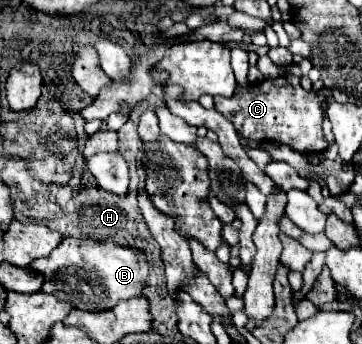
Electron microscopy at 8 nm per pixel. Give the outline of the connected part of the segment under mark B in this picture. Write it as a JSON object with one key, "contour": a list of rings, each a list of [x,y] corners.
{"contour":[[[64,237],[64,243],[44,259],[32,263],[34,271],[40,271],[46,279],[42,291],[68,299],[76,309],[84,311],[108,311],[122,299],[140,297],[148,285],[148,261],[144,251],[136,247],[122,247],[112,241],[96,239],[72,239]]]}

